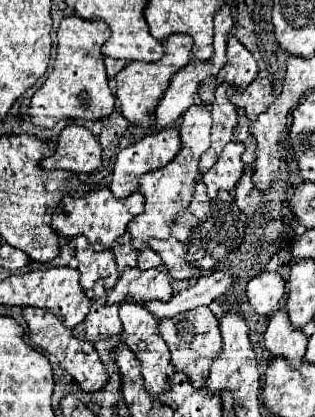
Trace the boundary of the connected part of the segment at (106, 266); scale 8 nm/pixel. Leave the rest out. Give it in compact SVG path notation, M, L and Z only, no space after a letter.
M76 237L76 259L78 259L78 271L80 271L80 285L84 289L90 289L96 279L104 279L104 287L112 289L118 281L118 269L116 269L116 257L112 249L108 251L94 251L86 237Z

